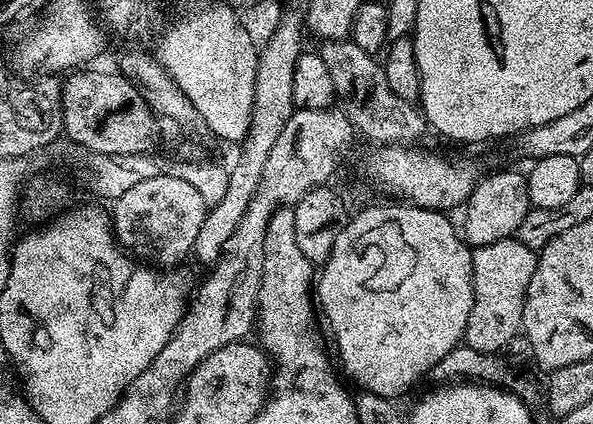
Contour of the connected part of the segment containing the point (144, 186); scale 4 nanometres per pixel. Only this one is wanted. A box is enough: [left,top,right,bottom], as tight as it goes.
[110,175,209,267]

